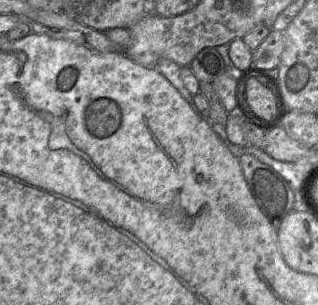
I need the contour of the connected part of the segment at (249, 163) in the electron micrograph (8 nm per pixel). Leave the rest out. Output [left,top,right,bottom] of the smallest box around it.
[238,154,294,225]

